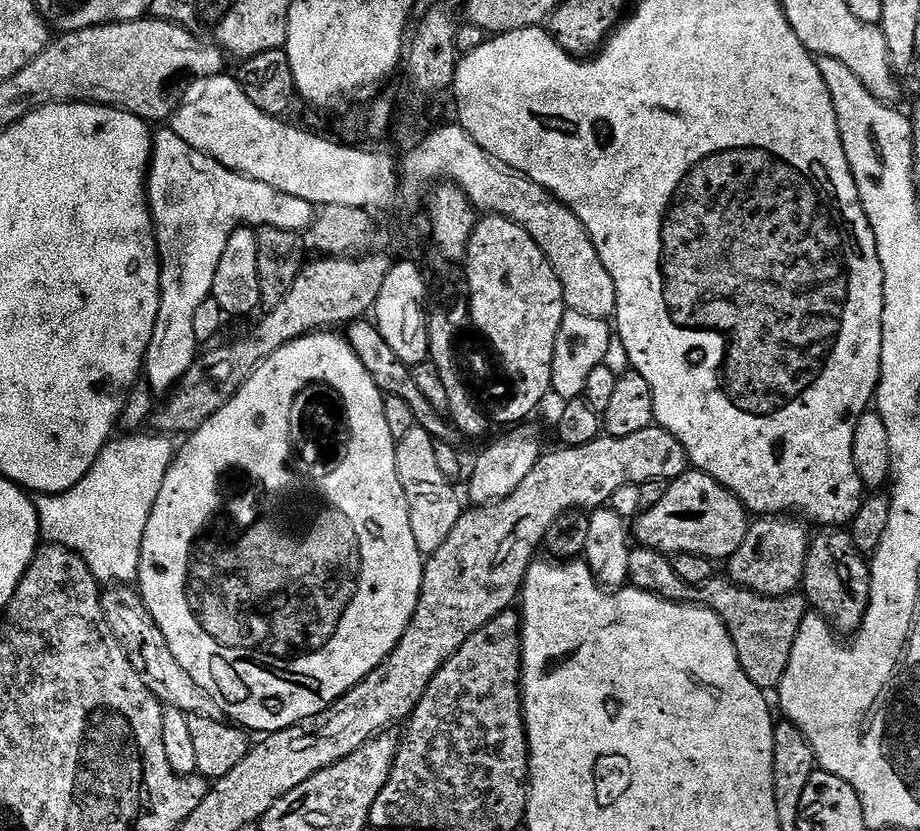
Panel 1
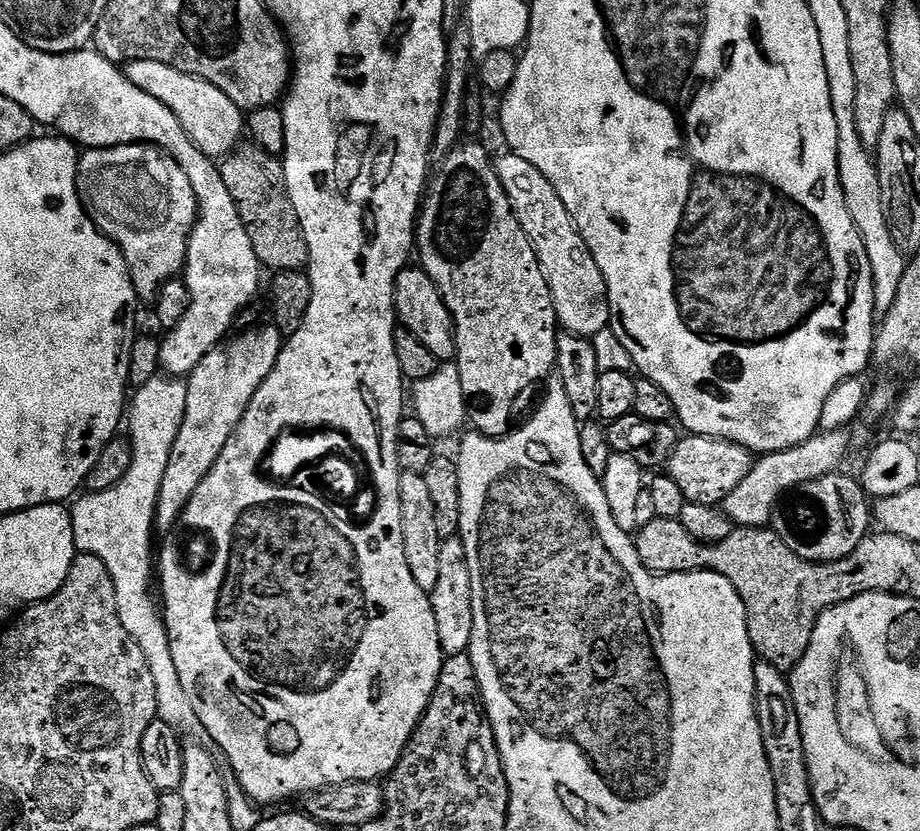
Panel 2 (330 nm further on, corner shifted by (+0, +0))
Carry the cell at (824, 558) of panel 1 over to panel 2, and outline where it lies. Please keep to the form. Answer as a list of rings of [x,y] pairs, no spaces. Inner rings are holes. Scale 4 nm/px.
[[[833,474],[814,478],[810,482],[800,484],[791,492],[784,494],[781,503],[772,511],[771,529],[798,554],[798,558],[806,558],[810,562],[825,564],[838,558],[846,558],[846,554],[854,551],[854,546],[869,535],[870,497],[865,492],[859,479],[853,476]],[[788,508],[800,508],[800,524],[794,517],[788,516]]]

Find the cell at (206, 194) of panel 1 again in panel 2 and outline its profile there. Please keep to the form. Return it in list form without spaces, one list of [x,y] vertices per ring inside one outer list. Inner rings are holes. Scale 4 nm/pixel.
[[[123,144],[117,148],[90,148],[76,161],[76,189],[78,190],[78,198],[86,210],[86,214],[94,221],[99,232],[105,232],[122,250],[124,261],[130,270],[130,278],[134,282],[134,290],[137,297],[141,301],[155,301],[156,296],[160,292],[160,287],[167,280],[175,280],[183,273],[184,253],[188,251],[188,235],[192,233],[192,227],[196,225],[196,213],[198,209],[196,207],[196,199],[194,198],[194,186],[190,186],[190,178],[186,178],[182,166],[178,166],[178,162],[174,162],[172,156],[161,150],[161,148],[157,148],[155,144]]]

